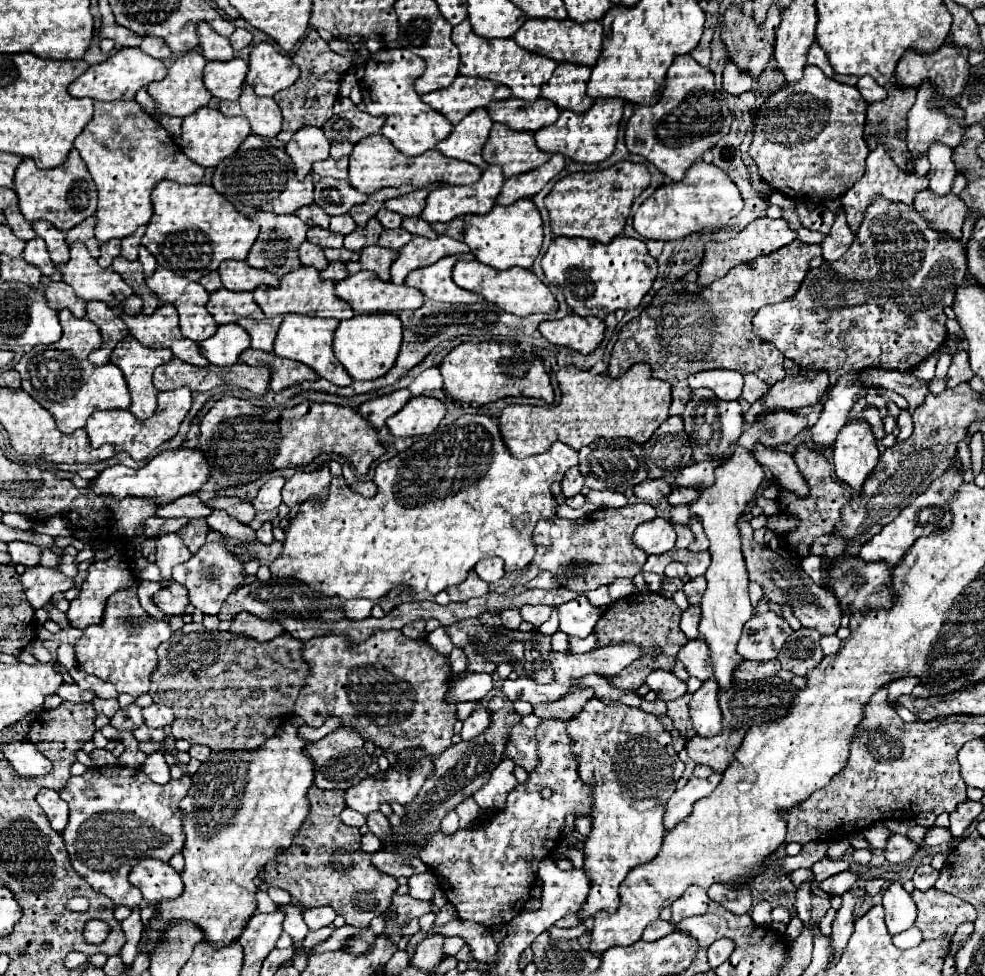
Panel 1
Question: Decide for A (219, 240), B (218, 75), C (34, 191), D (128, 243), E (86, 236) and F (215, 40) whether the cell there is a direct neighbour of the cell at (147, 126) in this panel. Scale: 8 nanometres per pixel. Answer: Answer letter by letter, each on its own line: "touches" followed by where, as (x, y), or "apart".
A: touches (170, 180)
B: apart
C: touches (90, 176)
D: touches (133, 232)
E: touches (93, 230)
F: apart

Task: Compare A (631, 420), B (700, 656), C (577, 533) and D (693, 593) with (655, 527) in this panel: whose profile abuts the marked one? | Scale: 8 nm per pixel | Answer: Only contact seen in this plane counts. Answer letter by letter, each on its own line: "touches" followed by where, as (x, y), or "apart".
A: apart
B: apart
C: touches (634, 531)
D: apart

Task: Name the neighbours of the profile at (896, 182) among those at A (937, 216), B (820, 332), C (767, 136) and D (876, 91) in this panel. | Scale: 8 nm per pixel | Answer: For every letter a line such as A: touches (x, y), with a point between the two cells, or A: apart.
A: touches (915, 194)
B: touches (884, 198)
C: touches (857, 180)
D: apart

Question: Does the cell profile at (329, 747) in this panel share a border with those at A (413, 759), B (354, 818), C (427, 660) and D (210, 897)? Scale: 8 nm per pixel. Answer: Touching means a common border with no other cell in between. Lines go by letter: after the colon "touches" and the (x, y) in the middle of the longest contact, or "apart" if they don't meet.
A: touches (356, 783)
B: apart
C: touches (356, 730)
D: touches (313, 761)

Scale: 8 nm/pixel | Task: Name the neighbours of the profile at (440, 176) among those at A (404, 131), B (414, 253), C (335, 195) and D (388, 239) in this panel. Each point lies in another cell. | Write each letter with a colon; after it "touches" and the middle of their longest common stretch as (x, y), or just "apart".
A: touches (400, 150)
B: apart
C: touches (356, 189)
D: apart

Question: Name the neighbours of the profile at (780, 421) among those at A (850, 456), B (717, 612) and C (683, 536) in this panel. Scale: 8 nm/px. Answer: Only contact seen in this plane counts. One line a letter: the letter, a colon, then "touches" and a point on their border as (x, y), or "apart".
A: apart
B: touches (746, 448)
C: apart

